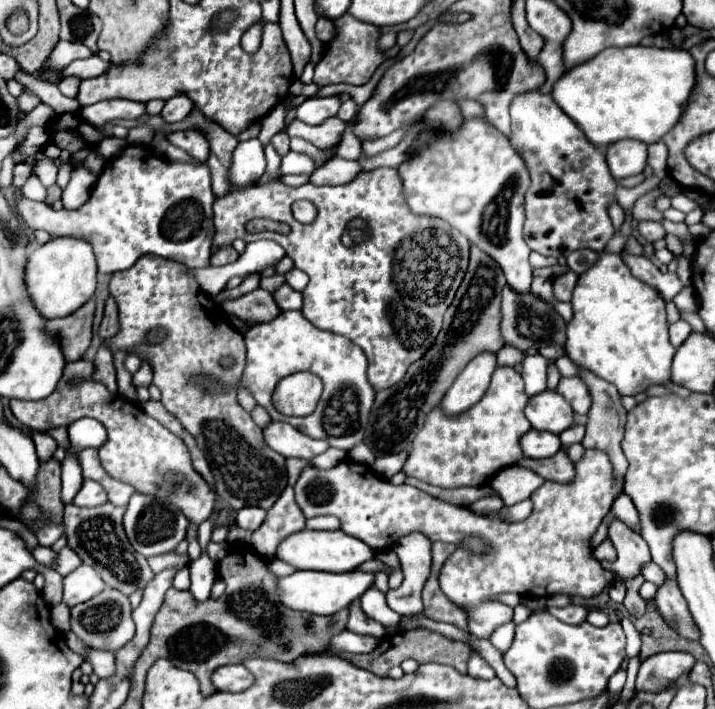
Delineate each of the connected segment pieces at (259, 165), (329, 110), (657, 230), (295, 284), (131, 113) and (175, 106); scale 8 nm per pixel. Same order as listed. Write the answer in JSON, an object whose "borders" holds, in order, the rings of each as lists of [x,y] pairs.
{"borders":[[[[259,139],[239,141],[233,151],[233,161],[229,167],[229,181],[235,187],[255,185],[265,173],[265,155]]],[[[339,95],[311,97],[297,107],[297,119],[301,119],[303,123],[309,123],[309,125],[319,125],[327,117],[333,117],[337,113],[339,105],[341,105]]],[[[639,221],[639,233],[641,233],[641,237],[649,239],[649,243],[665,237],[663,225],[661,223],[655,223],[655,221]]],[[[293,269],[293,271],[289,271],[289,273],[285,273],[285,281],[295,289],[295,291],[303,291],[305,289],[305,285],[307,285],[307,275],[303,275],[303,271],[299,271],[299,269]]],[[[107,99],[81,107],[81,117],[95,127],[105,127],[117,119],[137,119],[145,113],[145,105],[131,99]]],[[[179,95],[179,97],[173,97],[165,103],[161,115],[167,123],[175,123],[175,121],[181,121],[187,117],[187,113],[193,109],[193,101],[185,95]]]]}

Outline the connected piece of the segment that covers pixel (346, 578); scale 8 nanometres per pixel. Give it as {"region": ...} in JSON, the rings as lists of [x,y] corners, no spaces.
{"region":[[[295,571],[293,575],[277,579],[277,597],[289,609],[307,611],[315,615],[333,615],[339,609],[345,609],[353,599],[361,597],[361,593],[373,585],[373,573],[347,571],[343,575],[331,575],[321,571]]]}

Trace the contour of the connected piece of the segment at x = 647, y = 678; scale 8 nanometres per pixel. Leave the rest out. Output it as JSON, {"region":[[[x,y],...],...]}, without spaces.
{"region":[[[655,653],[641,661],[637,673],[637,689],[641,691],[663,691],[679,677],[691,671],[695,659],[691,653]]]}

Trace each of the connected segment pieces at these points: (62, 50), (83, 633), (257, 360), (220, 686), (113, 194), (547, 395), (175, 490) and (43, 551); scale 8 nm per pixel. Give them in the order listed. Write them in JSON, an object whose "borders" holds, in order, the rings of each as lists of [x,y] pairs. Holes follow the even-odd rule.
{"borders":[[[[64,41],[58,43],[51,53],[51,57],[45,61],[43,69],[63,69],[75,59],[88,58],[93,55],[93,51],[83,45],[81,41]]],[[[107,587],[105,591],[95,595],[91,601],[71,607],[71,631],[93,649],[117,651],[135,635],[135,623],[131,619],[129,599],[123,593]]],[[[281,311],[275,319],[247,329],[245,345],[247,363],[237,383],[237,389],[247,389],[257,405],[267,409],[273,421],[285,421],[301,433],[313,439],[323,439],[331,447],[343,451],[349,451],[363,441],[369,411],[375,401],[375,389],[367,379],[367,357],[359,345],[351,343],[343,335],[317,329],[303,317],[301,311]],[[295,371],[315,373],[323,381],[323,395],[315,411],[307,417],[281,415],[271,403],[271,395],[279,379]]],[[[225,665],[213,671],[211,683],[217,691],[243,691],[253,683],[253,675],[243,665]]],[[[127,147],[121,155],[109,159],[95,183],[95,189],[89,201],[75,211],[69,211],[69,209],[55,211],[43,201],[31,201],[21,193],[15,195],[17,215],[25,221],[27,227],[43,229],[51,237],[85,239],[95,251],[99,273],[115,273],[115,271],[129,269],[145,253],[173,259],[177,263],[187,265],[189,269],[209,267],[211,243],[215,235],[213,209],[211,209],[213,201],[215,201],[215,195],[211,191],[211,177],[205,165],[195,167],[187,163],[169,163],[161,157],[151,155],[149,149],[145,147]]],[[[543,391],[529,397],[525,417],[533,429],[557,435],[573,425],[573,409],[557,391]]],[[[79,359],[75,363],[67,363],[63,375],[55,387],[55,391],[41,401],[11,401],[11,411],[23,427],[31,431],[51,431],[57,427],[69,427],[73,421],[83,417],[97,419],[107,429],[107,451],[105,451],[105,471],[135,487],[137,493],[153,495],[159,499],[169,499],[175,507],[183,511],[183,515],[193,523],[201,525],[203,521],[215,515],[217,493],[213,487],[195,471],[191,453],[187,445],[167,431],[157,419],[149,417],[141,407],[129,399],[121,399],[117,393],[111,393],[105,385],[91,379],[93,363]],[[73,377],[83,377],[85,381],[77,387],[71,387],[69,381]]],[[[39,545],[39,547],[33,551],[33,557],[37,559],[37,563],[41,563],[41,565],[45,565],[45,567],[53,569],[53,563],[57,561],[59,553],[57,553],[57,551],[53,551],[51,547],[41,547],[41,545]]]]}

